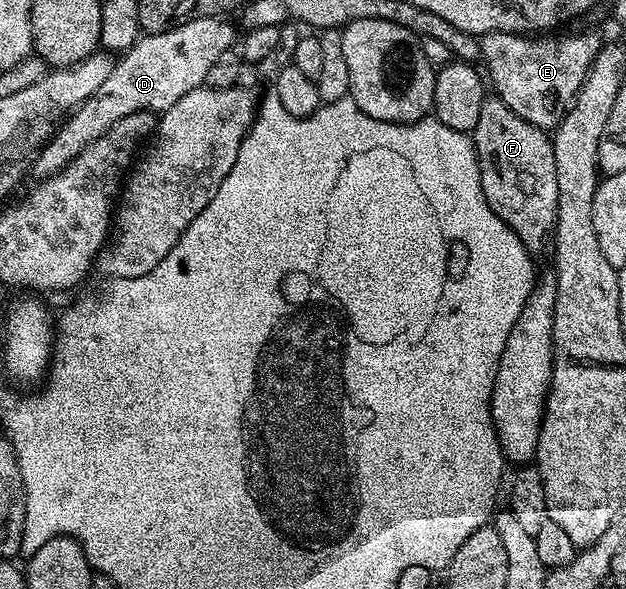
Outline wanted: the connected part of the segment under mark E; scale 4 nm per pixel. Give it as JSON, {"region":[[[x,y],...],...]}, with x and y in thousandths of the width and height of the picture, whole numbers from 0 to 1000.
{"region":[[[788,51],[767,65],[768,104],[776,105],[783,132],[789,138],[788,158],[802,166],[805,177],[812,177],[818,190],[824,190],[824,197],[871,222],[893,214],[898,200],[909,190],[911,180],[928,156],[928,146],[947,112],[947,104],[952,102],[955,87],[965,76],[963,66],[955,66],[949,58],[898,58],[893,65],[879,63],[885,61],[842,61]]]}

